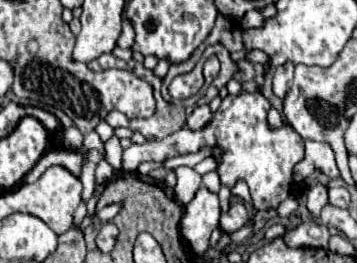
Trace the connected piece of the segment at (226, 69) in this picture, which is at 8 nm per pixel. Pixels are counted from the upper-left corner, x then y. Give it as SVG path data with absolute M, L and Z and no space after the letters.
M230 53L228 55L216 55L216 57L220 57L220 75L214 79L214 85L220 89L222 85L226 85L230 79L232 79L232 75L234 75L234 71L236 71L236 63L230 59Z

